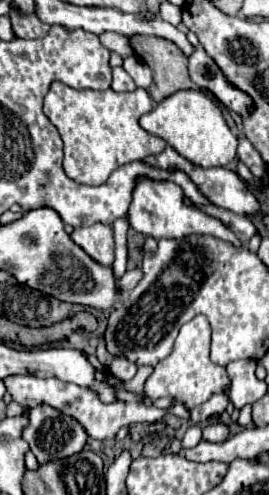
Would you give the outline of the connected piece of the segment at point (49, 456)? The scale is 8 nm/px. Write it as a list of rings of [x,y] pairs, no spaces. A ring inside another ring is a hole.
[[[40,405],[30,409],[30,425],[24,431],[24,439],[30,443],[30,451],[36,455],[38,463],[44,465],[80,453],[88,435],[74,417]]]

